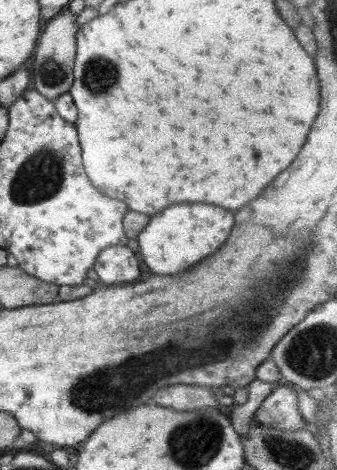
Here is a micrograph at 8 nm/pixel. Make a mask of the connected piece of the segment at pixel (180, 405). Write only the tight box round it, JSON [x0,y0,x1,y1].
[152,385,219,411]

